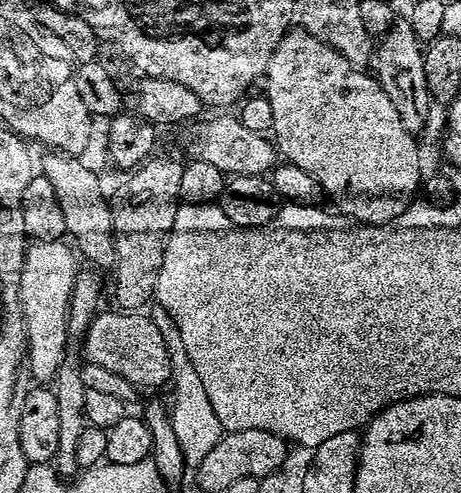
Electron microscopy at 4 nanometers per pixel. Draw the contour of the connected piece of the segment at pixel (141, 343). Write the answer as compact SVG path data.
M100 310L87 327L86 335L82 336L86 362L101 365L101 369L109 369L117 373L117 377L125 377L125 381L129 381L136 389L159 387L163 382L166 384L172 376L169 355L162 340L164 328L146 319L146 314L110 310Z

